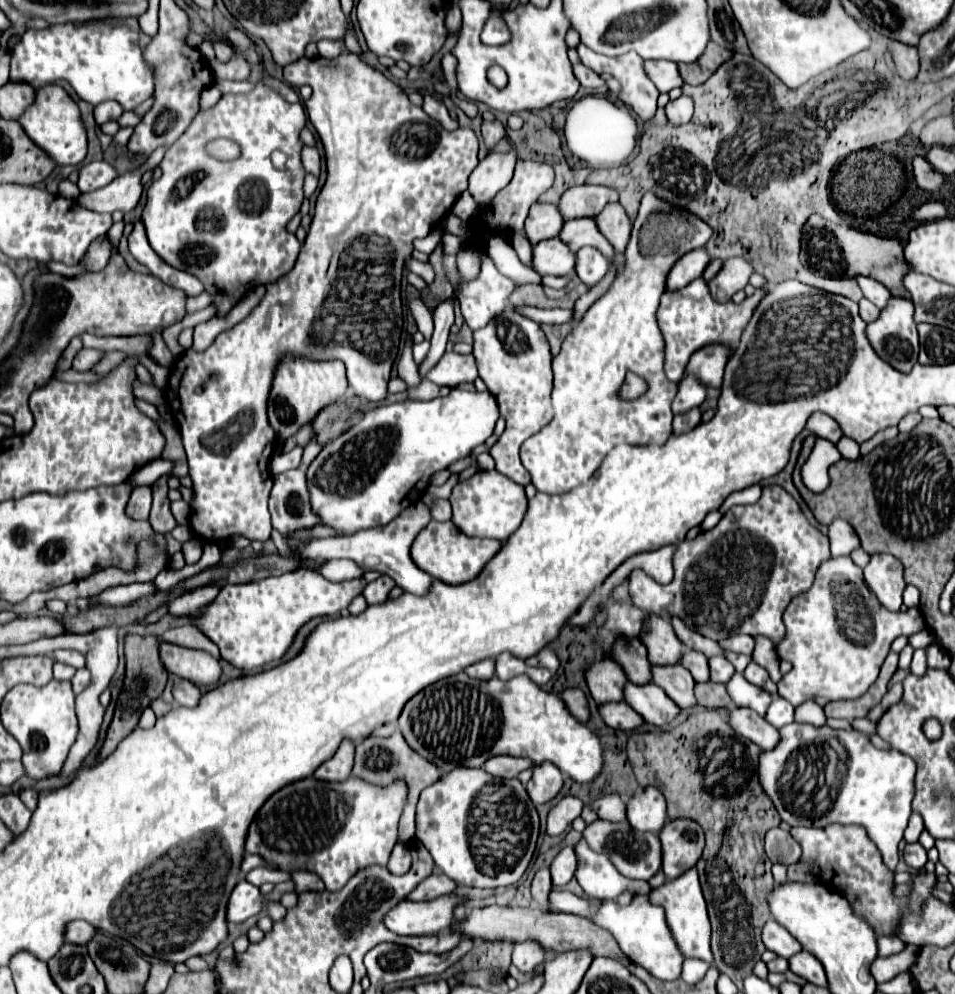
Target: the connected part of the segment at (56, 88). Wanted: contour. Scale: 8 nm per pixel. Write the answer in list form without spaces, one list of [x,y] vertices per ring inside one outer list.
[[[47,84],[37,88],[35,102],[25,110],[19,118],[19,124],[27,132],[27,136],[47,152],[47,156],[59,164],[59,166],[75,166],[79,164],[87,154],[87,132],[81,122],[81,114],[73,98],[59,86],[59,84]]]

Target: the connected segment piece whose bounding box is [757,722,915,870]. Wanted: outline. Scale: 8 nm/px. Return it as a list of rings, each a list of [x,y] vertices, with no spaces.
[[[791,722],[779,730],[781,740],[773,750],[765,750],[759,754],[759,784],[765,794],[775,804],[781,820],[789,826],[827,826],[833,822],[839,824],[861,824],[867,828],[869,838],[881,850],[883,862],[889,870],[895,870],[899,862],[897,844],[903,838],[907,828],[907,820],[911,816],[911,800],[915,794],[913,778],[915,778],[915,762],[913,758],[901,752],[885,752],[871,744],[869,736],[857,730],[833,730],[829,726],[815,728],[811,724]]]

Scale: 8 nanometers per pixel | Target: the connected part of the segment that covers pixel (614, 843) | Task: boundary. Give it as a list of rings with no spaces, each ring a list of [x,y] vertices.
[[[595,820],[583,830],[583,838],[585,838],[585,842],[589,844],[589,848],[593,852],[609,854],[609,860],[627,878],[649,880],[661,868],[661,842],[659,842],[659,836],[655,832],[639,832],[639,830],[631,828],[631,824],[627,820],[623,820],[623,822]]]

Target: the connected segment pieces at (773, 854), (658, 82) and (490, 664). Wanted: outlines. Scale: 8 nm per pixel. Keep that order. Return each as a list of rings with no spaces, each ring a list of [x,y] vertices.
[[[773,828],[765,834],[765,852],[771,862],[781,864],[797,864],[801,856],[801,846],[793,840],[793,836],[781,828]]]
[[[645,60],[645,74],[653,80],[659,92],[669,92],[671,88],[679,88],[683,84],[677,64],[669,60]]]
[[[481,660],[473,666],[469,666],[465,670],[471,678],[479,678],[479,680],[489,680],[495,674],[495,660]]]

